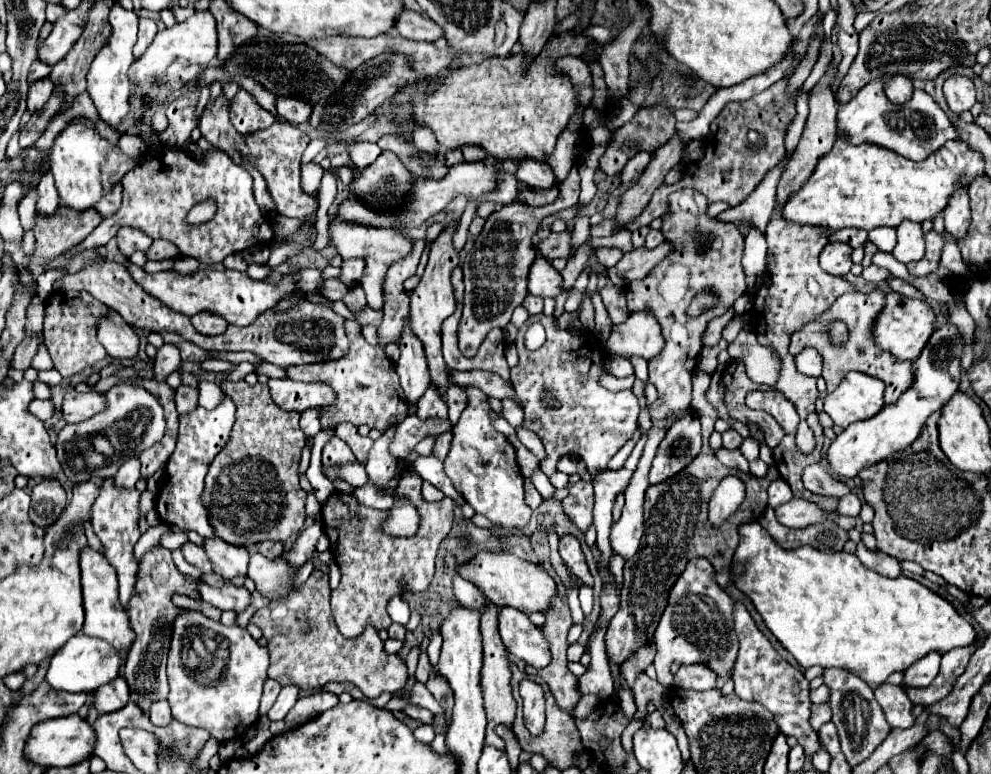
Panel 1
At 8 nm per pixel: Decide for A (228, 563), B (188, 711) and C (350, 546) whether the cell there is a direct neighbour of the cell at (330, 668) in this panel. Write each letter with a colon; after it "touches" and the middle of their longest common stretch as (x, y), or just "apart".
A: apart
B: touches (269, 661)
C: touches (338, 626)

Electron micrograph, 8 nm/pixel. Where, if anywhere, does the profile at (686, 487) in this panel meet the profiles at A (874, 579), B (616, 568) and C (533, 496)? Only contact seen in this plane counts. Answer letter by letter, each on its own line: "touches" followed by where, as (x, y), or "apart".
A: touches (738, 537)
B: touches (623, 578)
C: apart

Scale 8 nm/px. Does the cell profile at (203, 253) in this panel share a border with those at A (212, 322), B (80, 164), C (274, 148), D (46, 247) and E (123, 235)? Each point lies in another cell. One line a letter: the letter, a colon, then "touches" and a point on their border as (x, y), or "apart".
A: apart
B: touches (128, 171)
C: touches (228, 155)
D: touches (88, 234)
E: touches (135, 228)

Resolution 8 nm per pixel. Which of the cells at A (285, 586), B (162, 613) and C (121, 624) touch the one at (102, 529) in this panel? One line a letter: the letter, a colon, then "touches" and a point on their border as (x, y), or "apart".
A: apart
B: touches (134, 587)
C: touches (115, 580)

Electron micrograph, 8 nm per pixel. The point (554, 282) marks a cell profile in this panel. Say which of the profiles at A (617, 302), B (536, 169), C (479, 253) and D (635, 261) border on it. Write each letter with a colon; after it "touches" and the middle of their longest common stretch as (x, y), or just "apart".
A: apart
B: apart
C: touches (528, 275)
D: apart

